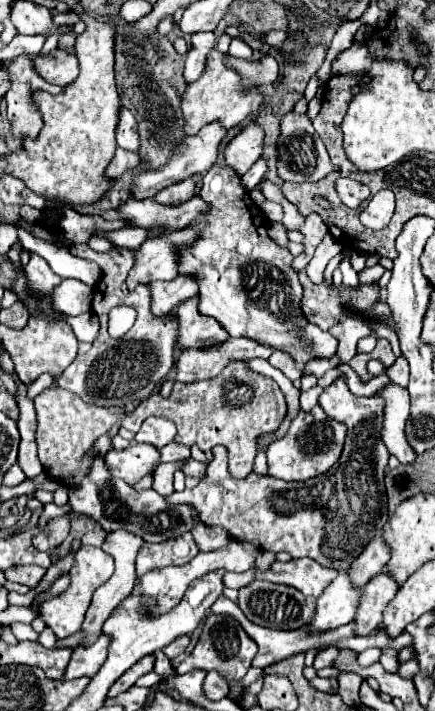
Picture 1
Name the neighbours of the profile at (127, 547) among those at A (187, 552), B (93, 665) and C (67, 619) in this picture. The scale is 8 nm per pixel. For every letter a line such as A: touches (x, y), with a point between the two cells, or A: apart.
A: touches (136, 559)
B: touches (93, 642)
C: touches (100, 585)

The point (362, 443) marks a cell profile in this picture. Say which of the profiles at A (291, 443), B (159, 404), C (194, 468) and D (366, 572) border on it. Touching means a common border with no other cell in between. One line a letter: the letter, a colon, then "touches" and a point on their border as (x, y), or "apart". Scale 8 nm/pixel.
A: touches (333, 464)
B: touches (227, 463)
C: touches (205, 472)
D: touches (358, 555)

